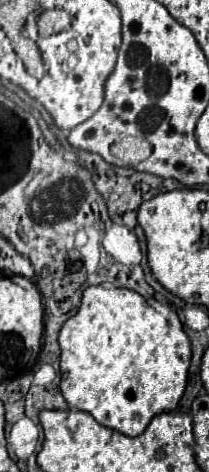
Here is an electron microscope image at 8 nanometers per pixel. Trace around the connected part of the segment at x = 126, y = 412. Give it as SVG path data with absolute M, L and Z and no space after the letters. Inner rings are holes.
M87 287L81 305L59 331L61 347L61 393L71 409L87 411L97 423L125 433L129 437L141 435L149 421L165 411L173 411L187 385L187 369L191 361L191 345L183 331L177 313L155 301L145 299L137 291L119 287Z

